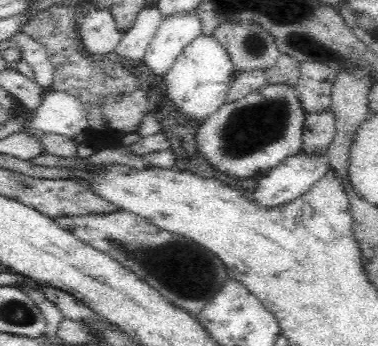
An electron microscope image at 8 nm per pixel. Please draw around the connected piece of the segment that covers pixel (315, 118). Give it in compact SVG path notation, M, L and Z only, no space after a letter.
M331 109L306 115L301 151L325 155L329 143L334 139L336 133L335 122L335 115Z

